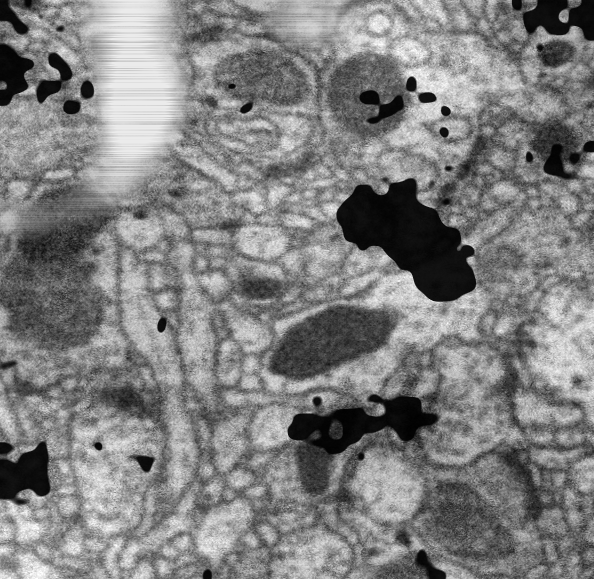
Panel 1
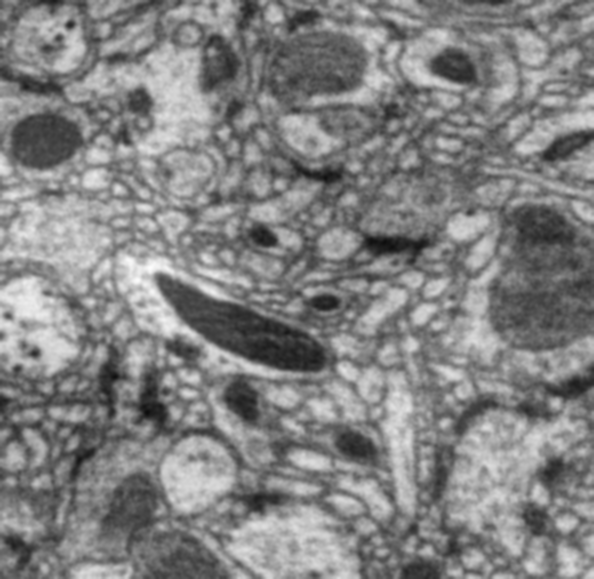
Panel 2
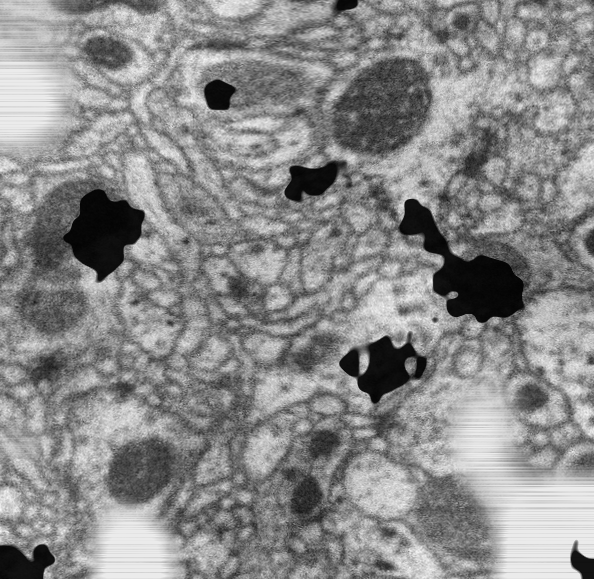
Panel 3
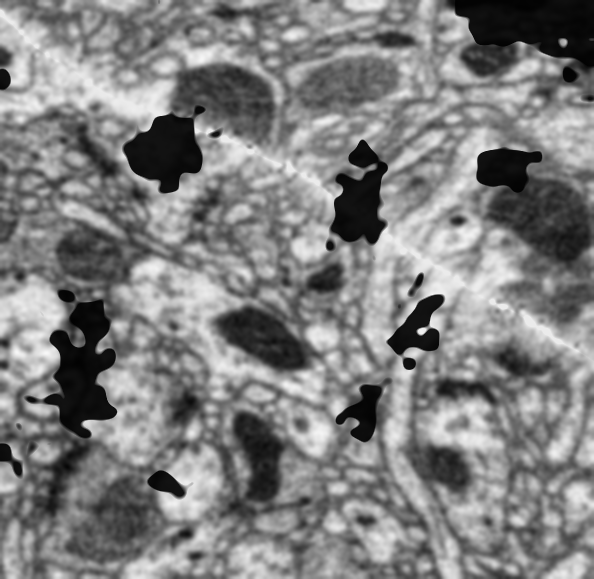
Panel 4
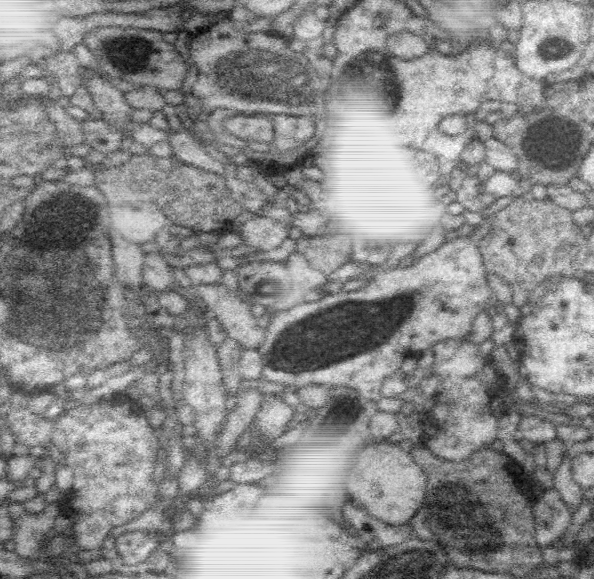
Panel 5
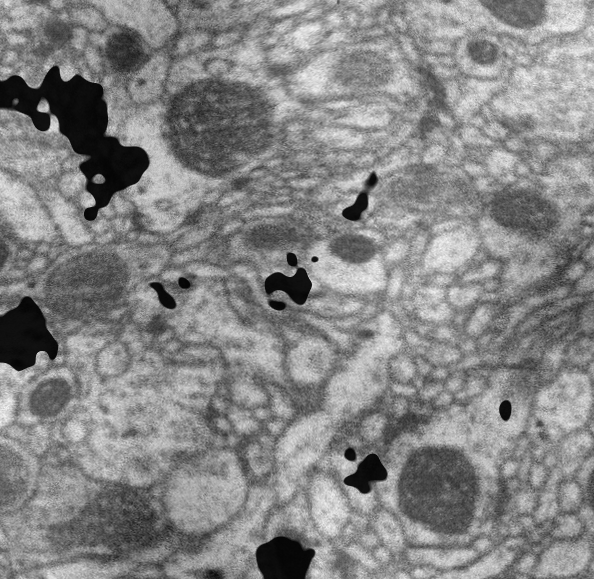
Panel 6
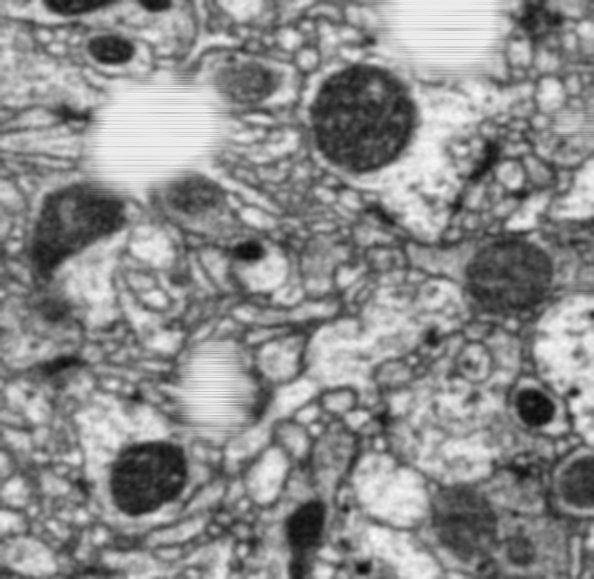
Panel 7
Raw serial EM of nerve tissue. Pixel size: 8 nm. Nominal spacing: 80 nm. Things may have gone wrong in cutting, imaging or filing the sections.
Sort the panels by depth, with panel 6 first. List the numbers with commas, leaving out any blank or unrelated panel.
6, 7, 3, 4, 1, 5, 2

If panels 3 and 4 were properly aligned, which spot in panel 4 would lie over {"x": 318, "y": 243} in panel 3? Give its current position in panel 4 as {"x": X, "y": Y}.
{"x": 262, "y": 241}

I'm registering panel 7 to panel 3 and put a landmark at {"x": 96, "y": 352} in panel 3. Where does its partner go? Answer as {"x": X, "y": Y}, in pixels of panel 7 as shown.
{"x": 104, "y": 357}

